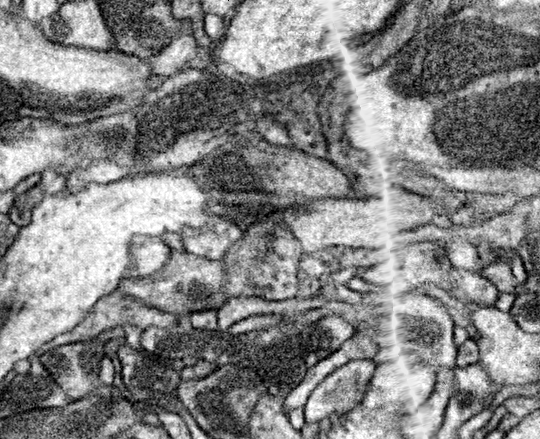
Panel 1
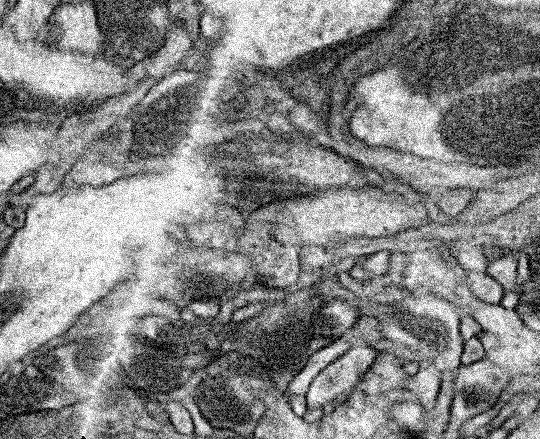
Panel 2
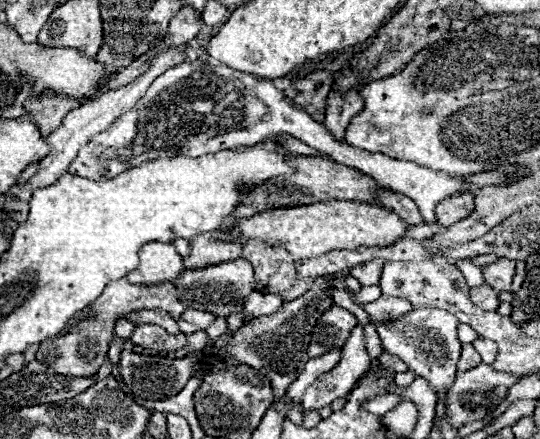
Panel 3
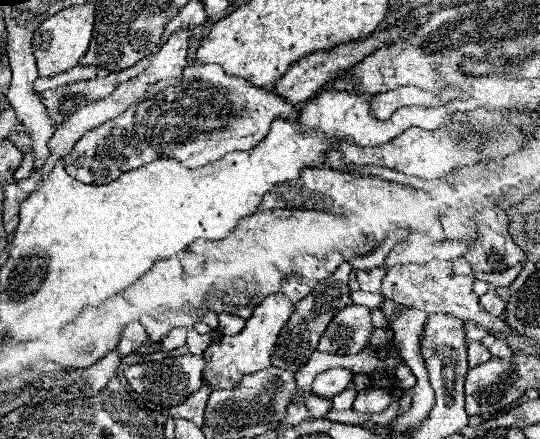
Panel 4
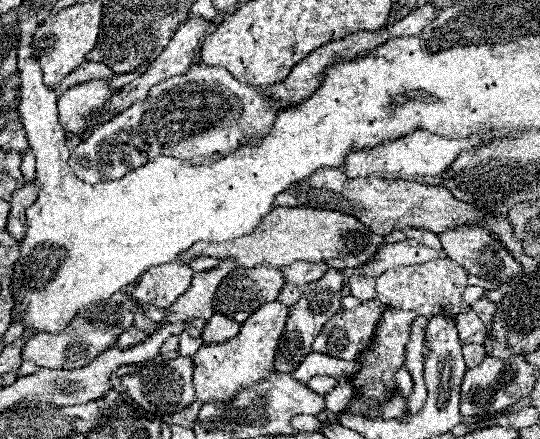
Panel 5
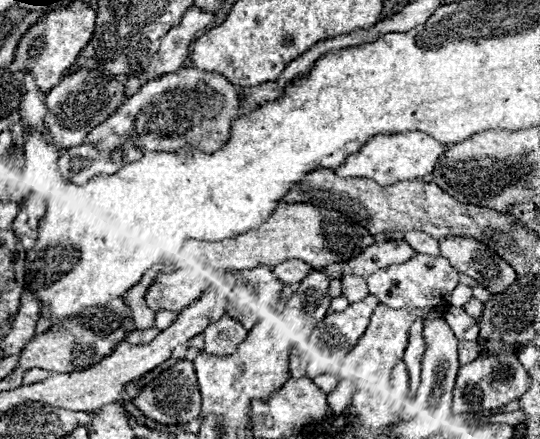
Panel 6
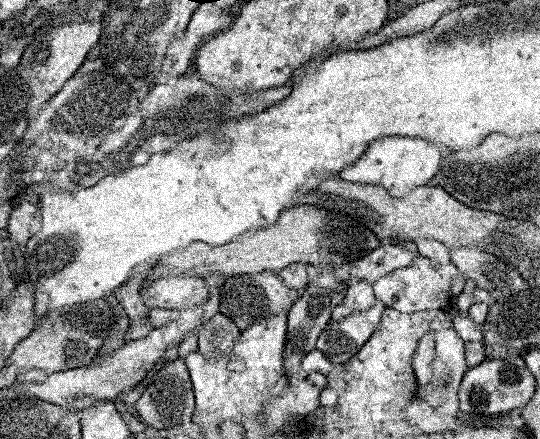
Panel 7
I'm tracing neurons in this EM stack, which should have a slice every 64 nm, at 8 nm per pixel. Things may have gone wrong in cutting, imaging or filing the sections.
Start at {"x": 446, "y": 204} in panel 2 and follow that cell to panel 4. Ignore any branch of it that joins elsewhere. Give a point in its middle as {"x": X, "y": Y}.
{"x": 374, "y": 204}

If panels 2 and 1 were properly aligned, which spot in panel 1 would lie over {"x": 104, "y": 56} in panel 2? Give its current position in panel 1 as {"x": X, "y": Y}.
{"x": 110, "y": 54}

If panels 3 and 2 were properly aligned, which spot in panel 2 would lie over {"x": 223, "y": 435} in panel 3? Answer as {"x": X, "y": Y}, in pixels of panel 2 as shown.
{"x": 227, "y": 428}

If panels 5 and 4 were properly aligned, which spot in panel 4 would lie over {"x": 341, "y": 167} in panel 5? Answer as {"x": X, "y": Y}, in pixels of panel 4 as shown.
{"x": 335, "y": 169}

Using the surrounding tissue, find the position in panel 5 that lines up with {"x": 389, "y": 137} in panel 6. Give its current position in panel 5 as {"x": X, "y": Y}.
{"x": 396, "y": 140}

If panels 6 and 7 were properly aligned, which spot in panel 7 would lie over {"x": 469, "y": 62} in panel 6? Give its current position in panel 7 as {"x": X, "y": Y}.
{"x": 476, "y": 65}

